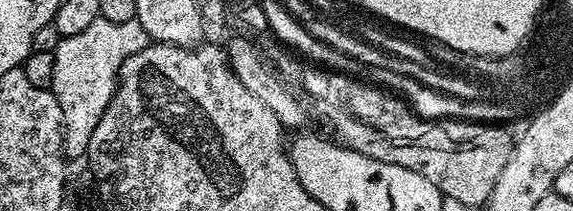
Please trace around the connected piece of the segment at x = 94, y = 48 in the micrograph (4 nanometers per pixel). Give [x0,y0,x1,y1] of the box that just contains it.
[50,17,149,160]

